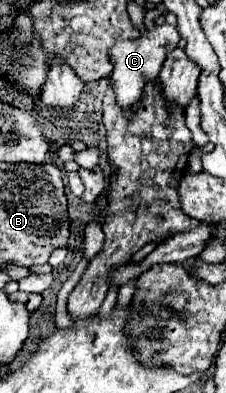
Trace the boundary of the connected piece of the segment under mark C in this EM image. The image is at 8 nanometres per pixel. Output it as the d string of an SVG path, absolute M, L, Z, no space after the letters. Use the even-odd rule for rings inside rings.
M164 22L164 24L154 24L152 28L140 30L138 40L120 40L118 44L112 46L110 60L114 62L114 70L110 74L110 84L114 86L116 100L122 108L128 108L136 100L140 100L142 90L144 90L144 82L158 78L160 68L164 64L164 56L172 48L178 46L178 40L180 40L180 34L178 34L176 26Z

